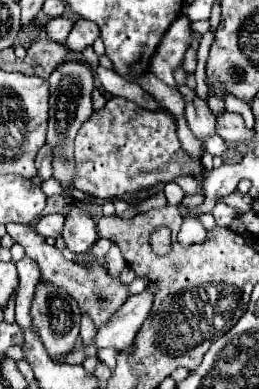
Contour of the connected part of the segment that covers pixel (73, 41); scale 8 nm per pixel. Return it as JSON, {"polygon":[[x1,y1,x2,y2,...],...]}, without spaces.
{"polygon":[[76,19,74,29,70,31,70,37,66,39,66,47,72,51,82,51,84,47,92,45,98,35,100,35,100,29,96,23,86,19]]}

